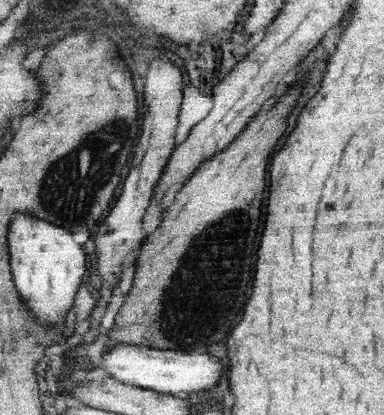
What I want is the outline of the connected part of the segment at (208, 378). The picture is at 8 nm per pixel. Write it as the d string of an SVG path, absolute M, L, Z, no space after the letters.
M120 343L104 349L98 362L92 363L95 368L110 372L116 380L124 384L146 390L156 390L160 394L181 395L189 392L210 390L218 384L222 376L222 364L218 358L205 352L178 352L178 350L160 350L156 347Z

